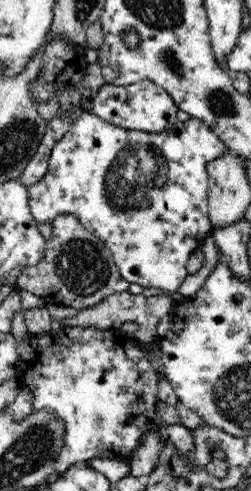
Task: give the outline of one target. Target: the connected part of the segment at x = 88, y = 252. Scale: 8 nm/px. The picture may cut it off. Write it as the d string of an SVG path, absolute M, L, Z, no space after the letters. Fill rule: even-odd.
M60 215L52 223L53 234L46 242L44 258L34 266L25 268L17 280L17 288L49 300L54 305L72 307L78 311L94 308L114 293L129 290L130 283L119 273L111 250L92 235L73 215Z

